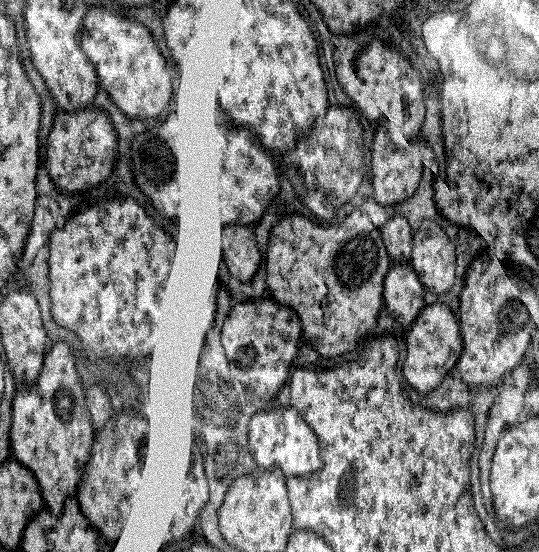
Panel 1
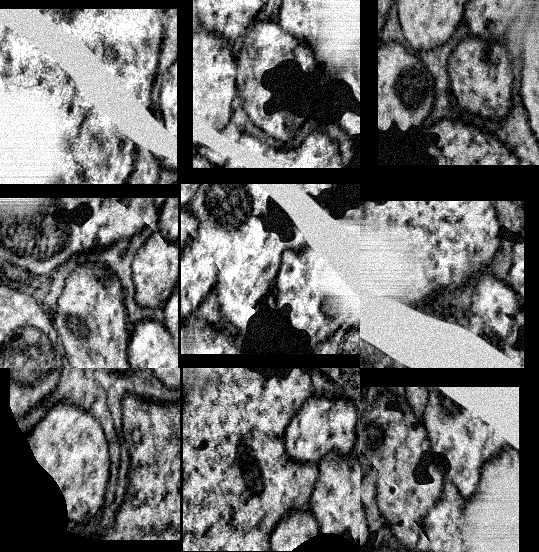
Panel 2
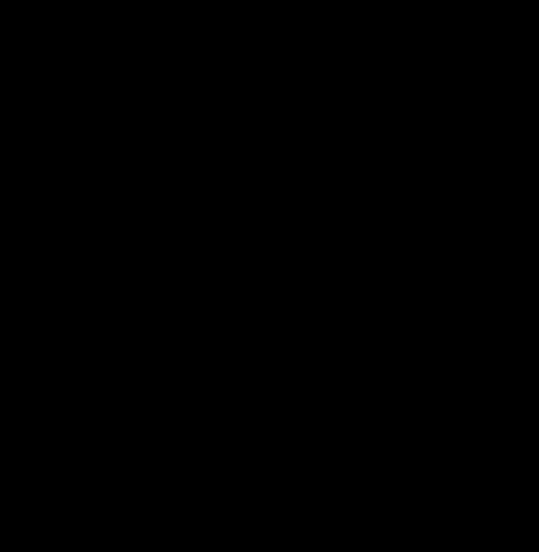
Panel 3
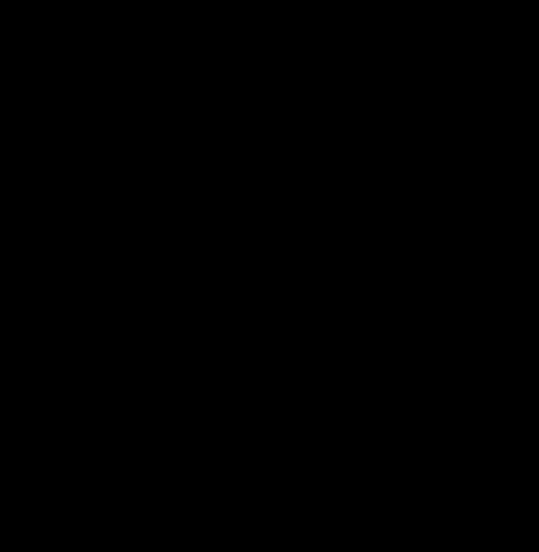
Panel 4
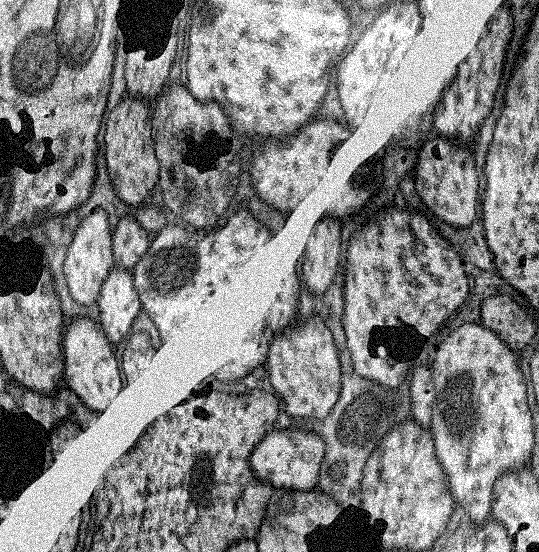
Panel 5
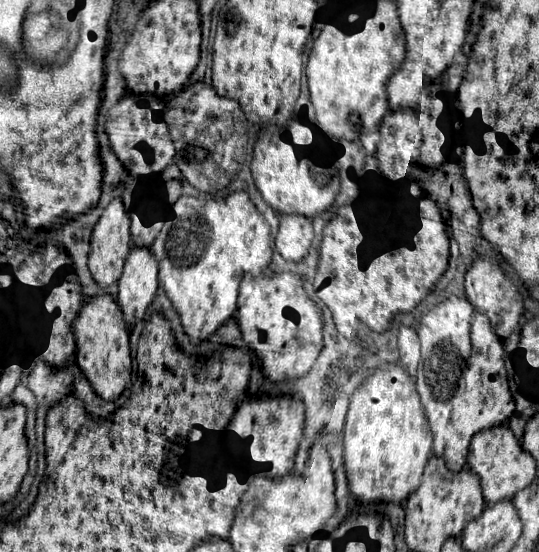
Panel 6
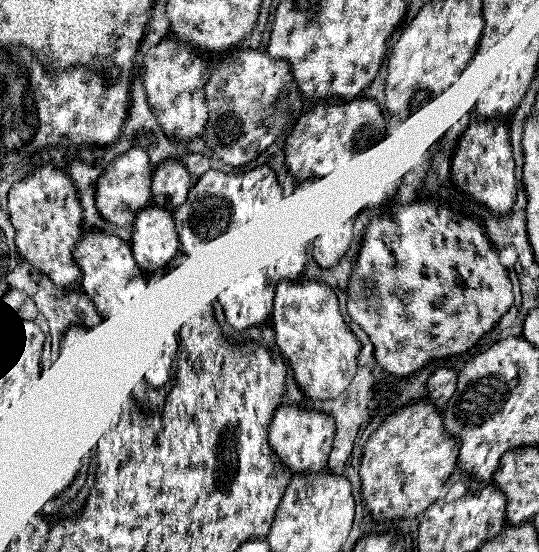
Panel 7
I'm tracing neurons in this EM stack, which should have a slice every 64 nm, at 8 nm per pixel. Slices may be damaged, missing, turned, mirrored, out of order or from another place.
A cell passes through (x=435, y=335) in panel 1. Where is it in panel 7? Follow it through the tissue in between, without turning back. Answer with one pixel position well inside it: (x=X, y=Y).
(x=114, y=283)

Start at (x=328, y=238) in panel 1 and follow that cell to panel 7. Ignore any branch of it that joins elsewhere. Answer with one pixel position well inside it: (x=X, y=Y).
(x=226, y=219)

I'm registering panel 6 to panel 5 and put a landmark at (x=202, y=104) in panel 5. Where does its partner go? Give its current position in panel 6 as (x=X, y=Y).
(x=224, y=101)

